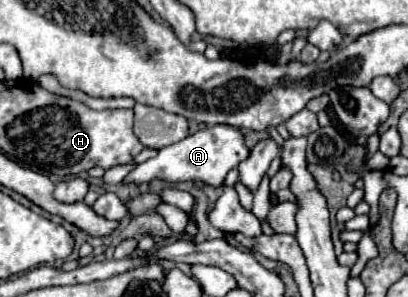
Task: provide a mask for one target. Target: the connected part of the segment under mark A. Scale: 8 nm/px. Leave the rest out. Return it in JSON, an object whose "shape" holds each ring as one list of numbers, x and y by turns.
{"shape":[[214,124,206,126,194,134,188,134,176,144,162,148,154,158,138,164,124,182,152,182,156,178,168,182,184,182,184,180,202,180,212,186,224,184,224,178,230,168,238,166,248,156,248,146,244,142,242,130,228,126,228,124]]}

